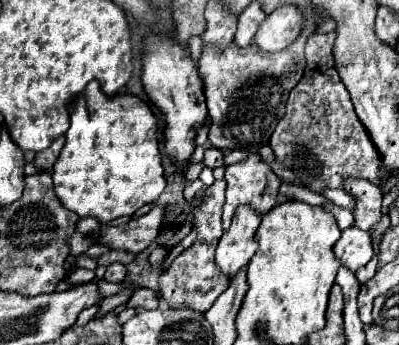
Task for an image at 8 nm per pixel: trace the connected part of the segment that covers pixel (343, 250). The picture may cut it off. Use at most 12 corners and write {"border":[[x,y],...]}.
{"border":[[355,226],[341,232],[335,258],[353,274],[373,258],[371,236]]}

